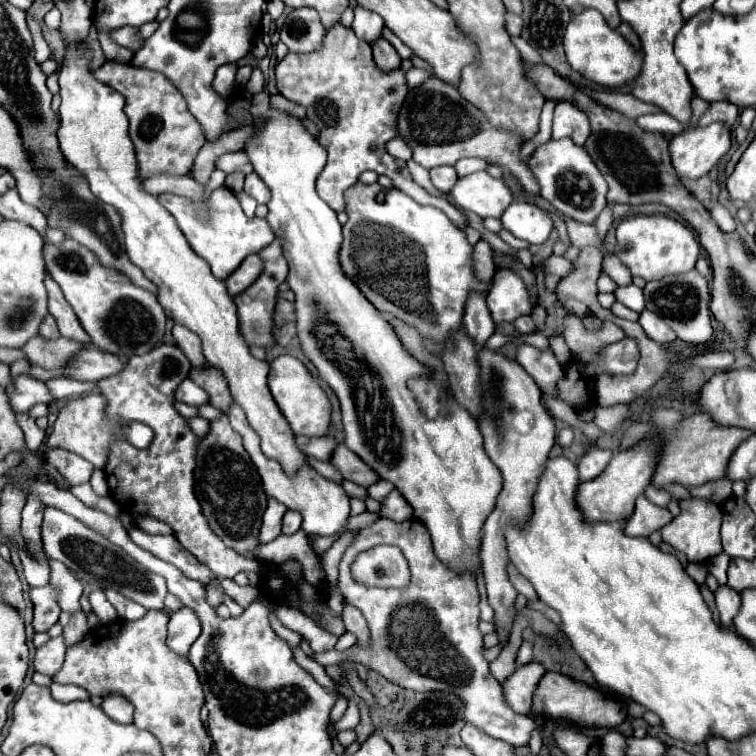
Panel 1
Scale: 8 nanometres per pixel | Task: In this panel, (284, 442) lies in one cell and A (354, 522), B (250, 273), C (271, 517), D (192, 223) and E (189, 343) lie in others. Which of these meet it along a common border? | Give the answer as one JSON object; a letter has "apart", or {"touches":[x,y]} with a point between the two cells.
{"A":"apart","B":{"touches":[227,290]},"C":"apart","D":{"touches":[187,240]},"E":{"touches":[198,337]}}

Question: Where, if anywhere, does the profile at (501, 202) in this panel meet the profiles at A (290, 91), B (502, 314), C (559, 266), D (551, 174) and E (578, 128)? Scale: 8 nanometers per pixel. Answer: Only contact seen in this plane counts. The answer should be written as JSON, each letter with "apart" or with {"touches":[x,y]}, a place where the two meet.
{"A":{"touches":[456,205]},"B":"apart","C":"apart","D":"apart","E":"apart"}

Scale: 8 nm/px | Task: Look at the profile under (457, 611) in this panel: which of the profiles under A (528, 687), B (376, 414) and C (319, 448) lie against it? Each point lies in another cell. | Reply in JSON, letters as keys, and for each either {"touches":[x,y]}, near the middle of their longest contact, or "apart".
{"A":{"touches":[509,705]},"B":{"touches":[434,550]},"C":"apart"}

